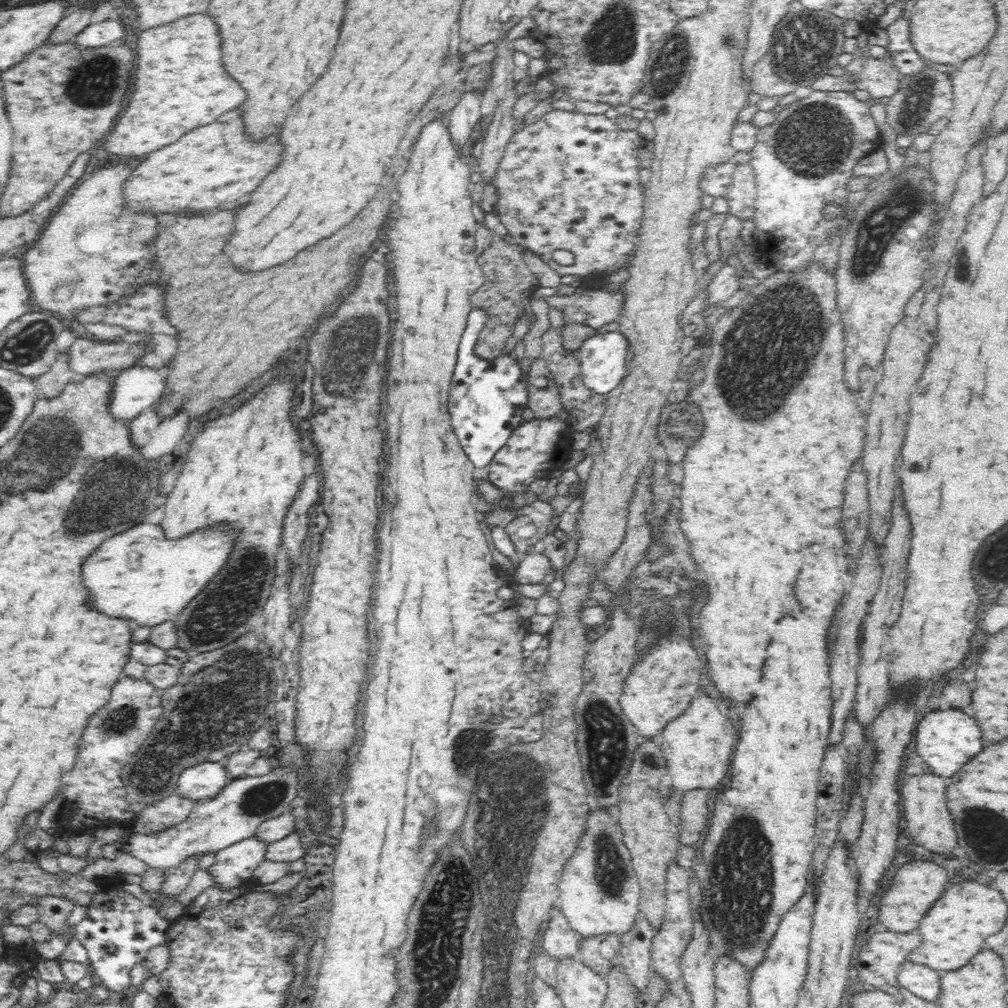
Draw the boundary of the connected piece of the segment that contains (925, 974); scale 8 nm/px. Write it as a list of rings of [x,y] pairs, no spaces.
[[[906,961],[899,970],[897,981],[901,986],[916,994],[918,998],[936,1000],[936,996],[940,994],[940,980],[936,970]]]

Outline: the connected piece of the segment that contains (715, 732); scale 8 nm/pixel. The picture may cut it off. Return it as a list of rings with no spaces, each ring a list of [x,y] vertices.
[[[698,695],[680,716],[664,727],[659,739],[667,768],[659,782],[660,795],[664,800],[695,788],[714,788],[720,784],[720,780],[724,784],[724,776],[729,772],[732,758],[732,746],[736,742],[726,732],[732,732],[730,718],[720,712],[716,700]]]

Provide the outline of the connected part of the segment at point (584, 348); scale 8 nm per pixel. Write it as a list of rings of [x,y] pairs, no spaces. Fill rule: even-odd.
[[[620,331],[588,337],[576,351],[584,384],[606,396],[626,376],[627,354],[628,341]]]

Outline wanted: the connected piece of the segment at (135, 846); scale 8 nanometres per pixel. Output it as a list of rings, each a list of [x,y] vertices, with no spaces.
[[[274,764],[264,776],[242,776],[231,780],[215,797],[196,803],[186,820],[168,830],[152,834],[124,834],[120,838],[122,851],[142,860],[149,868],[168,874],[194,854],[215,854],[232,844],[255,836],[256,829],[262,822],[291,809],[290,804],[298,796],[298,788],[300,774]]]

